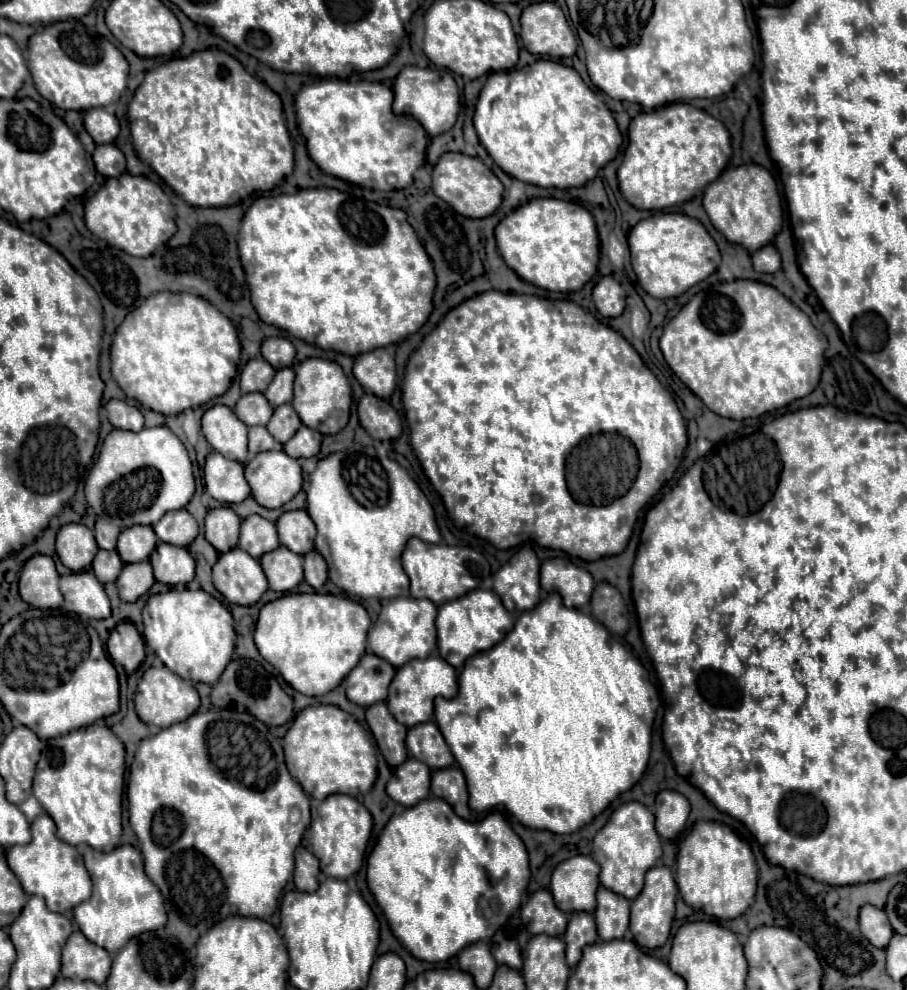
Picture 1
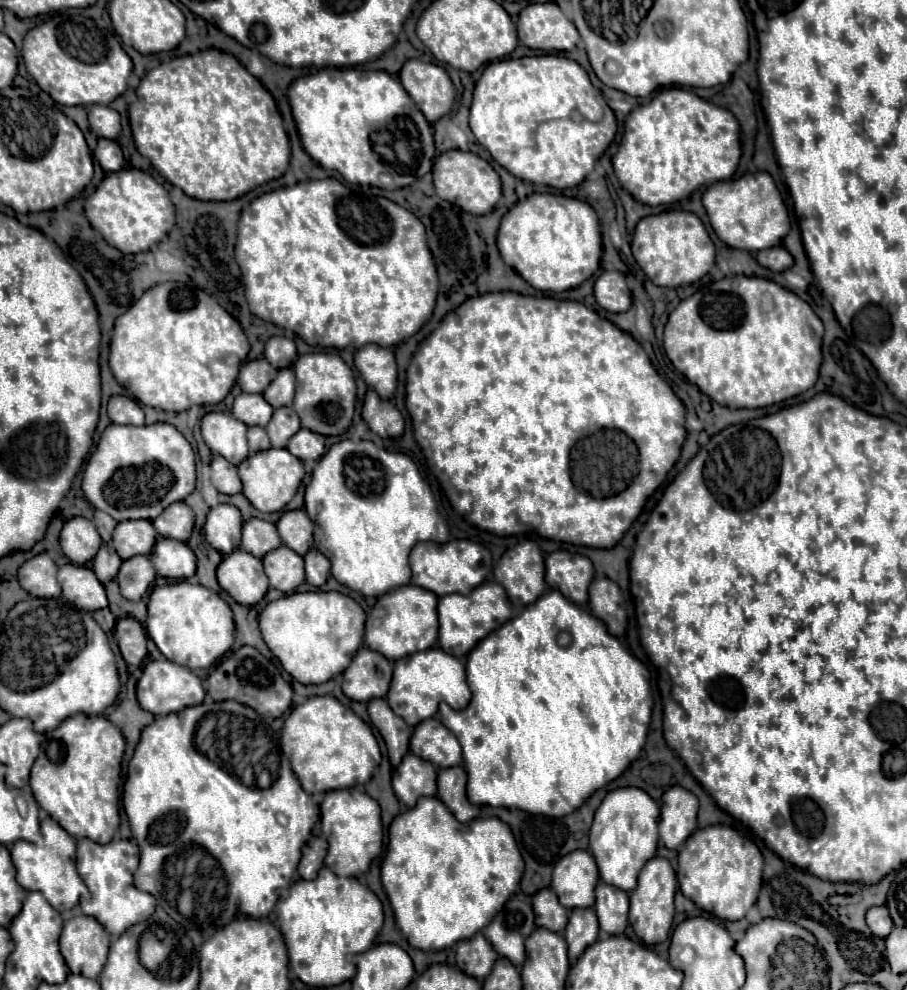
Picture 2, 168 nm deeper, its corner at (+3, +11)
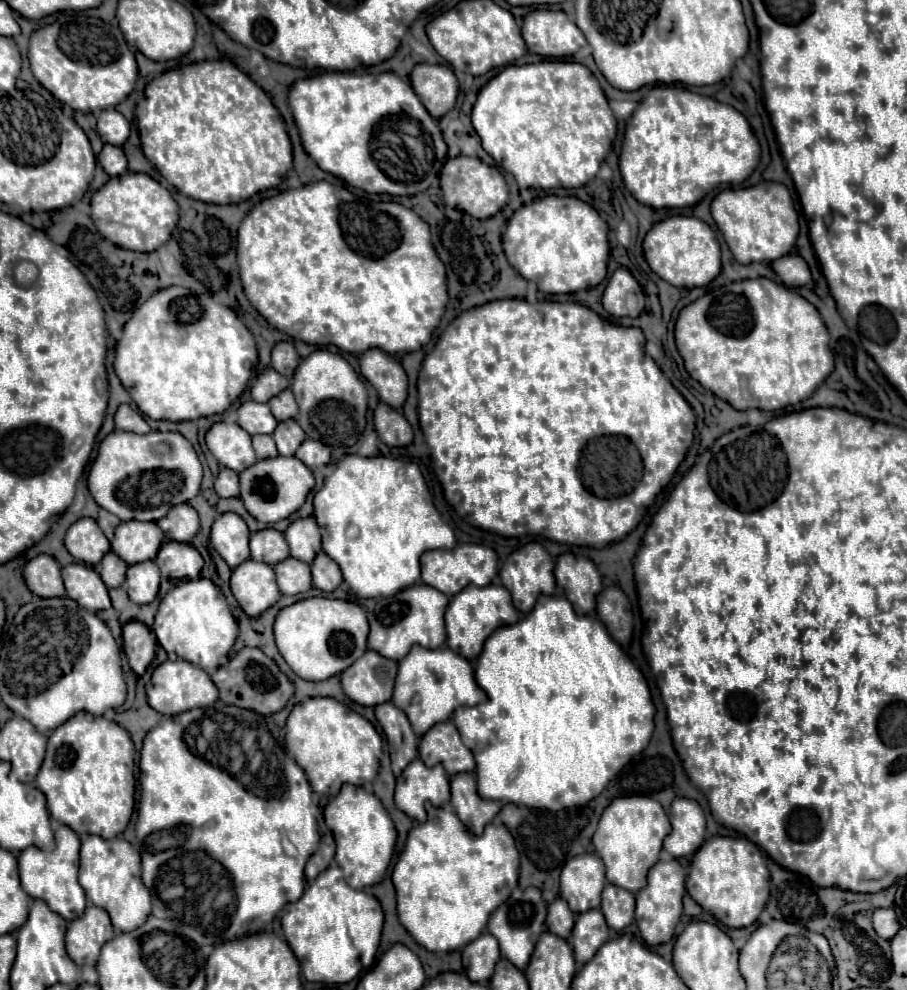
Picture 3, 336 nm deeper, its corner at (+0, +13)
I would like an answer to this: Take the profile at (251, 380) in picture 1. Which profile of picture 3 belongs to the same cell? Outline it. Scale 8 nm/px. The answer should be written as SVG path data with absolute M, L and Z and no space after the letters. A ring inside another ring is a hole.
M267 367L263 373L257 373L251 381L251 397L253 401L259 403L267 403L273 395L277 395L279 391L283 391L287 387L287 379L273 371L273 367Z

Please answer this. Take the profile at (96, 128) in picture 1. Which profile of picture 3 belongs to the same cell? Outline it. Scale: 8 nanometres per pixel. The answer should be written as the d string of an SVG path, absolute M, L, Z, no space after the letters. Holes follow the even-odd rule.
M109 107L97 115L97 133L105 143L121 147L129 137L129 123L119 111Z

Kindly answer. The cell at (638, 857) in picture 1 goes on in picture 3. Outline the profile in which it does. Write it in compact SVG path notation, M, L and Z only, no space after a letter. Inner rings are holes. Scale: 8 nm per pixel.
M643 795L613 799L605 807L597 831L593 835L595 853L601 857L605 865L607 881L617 887L625 887L631 893L637 893L641 887L645 887L647 871L659 861L659 851L669 831L669 817L661 803L657 803L655 799Z

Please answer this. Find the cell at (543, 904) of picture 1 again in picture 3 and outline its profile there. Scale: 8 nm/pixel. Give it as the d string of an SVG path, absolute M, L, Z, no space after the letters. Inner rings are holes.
M557 897L553 903L549 903L549 915L545 919L545 925L551 933L563 939L569 939L573 923L575 923L575 915L569 911L569 905L565 903L565 899Z

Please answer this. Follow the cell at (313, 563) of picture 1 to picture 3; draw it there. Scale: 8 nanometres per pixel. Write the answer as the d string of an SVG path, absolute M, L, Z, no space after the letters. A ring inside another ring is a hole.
M317 553L317 557L311 563L311 573L313 573L313 587L321 591L333 591L343 581L339 565L325 553Z

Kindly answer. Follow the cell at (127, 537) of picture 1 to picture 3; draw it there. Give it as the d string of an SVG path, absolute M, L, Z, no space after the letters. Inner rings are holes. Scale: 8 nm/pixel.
M125 521L115 531L111 551L117 553L121 559L125 559L127 565L133 565L145 559L155 559L163 541L165 537L163 531L157 527L157 523Z

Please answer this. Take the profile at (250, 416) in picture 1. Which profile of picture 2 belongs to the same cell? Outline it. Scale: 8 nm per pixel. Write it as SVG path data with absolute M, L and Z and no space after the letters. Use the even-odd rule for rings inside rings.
M240 393L234 399L232 415L248 427L252 427L252 425L266 427L272 419L272 413L274 413L274 409L270 407L270 403L266 403L266 399L262 395Z

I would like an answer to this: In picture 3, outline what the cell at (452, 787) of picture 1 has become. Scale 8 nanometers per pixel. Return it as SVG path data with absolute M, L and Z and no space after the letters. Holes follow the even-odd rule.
M457 773L451 777L451 807L473 835L481 835L485 825L499 813L497 801L485 801L477 795L475 773Z

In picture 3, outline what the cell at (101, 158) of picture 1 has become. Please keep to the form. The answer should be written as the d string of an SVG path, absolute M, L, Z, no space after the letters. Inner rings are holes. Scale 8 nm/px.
M105 143L99 153L99 163L105 169L105 173L111 177L127 173L127 157L121 147L113 147L113 145Z

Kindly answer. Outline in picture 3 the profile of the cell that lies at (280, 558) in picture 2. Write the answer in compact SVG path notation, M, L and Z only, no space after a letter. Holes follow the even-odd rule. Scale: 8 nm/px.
M283 559L275 567L277 585L283 595L297 595L311 587L311 571L307 563L301 563L299 559Z

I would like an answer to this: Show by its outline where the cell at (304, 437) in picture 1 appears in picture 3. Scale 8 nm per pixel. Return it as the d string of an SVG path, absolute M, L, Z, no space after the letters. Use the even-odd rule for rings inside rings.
M305 439L305 443L301 443L301 447L297 449L295 457L301 459L307 467L321 467L329 463L331 451L327 445L317 443L315 439Z

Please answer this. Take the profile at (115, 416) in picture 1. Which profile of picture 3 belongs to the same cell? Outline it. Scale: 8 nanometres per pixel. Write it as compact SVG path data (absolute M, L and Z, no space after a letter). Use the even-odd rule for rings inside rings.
M119 405L115 413L115 427L119 431L133 431L133 433L149 433L151 427L143 419L143 415L133 409L131 405Z

